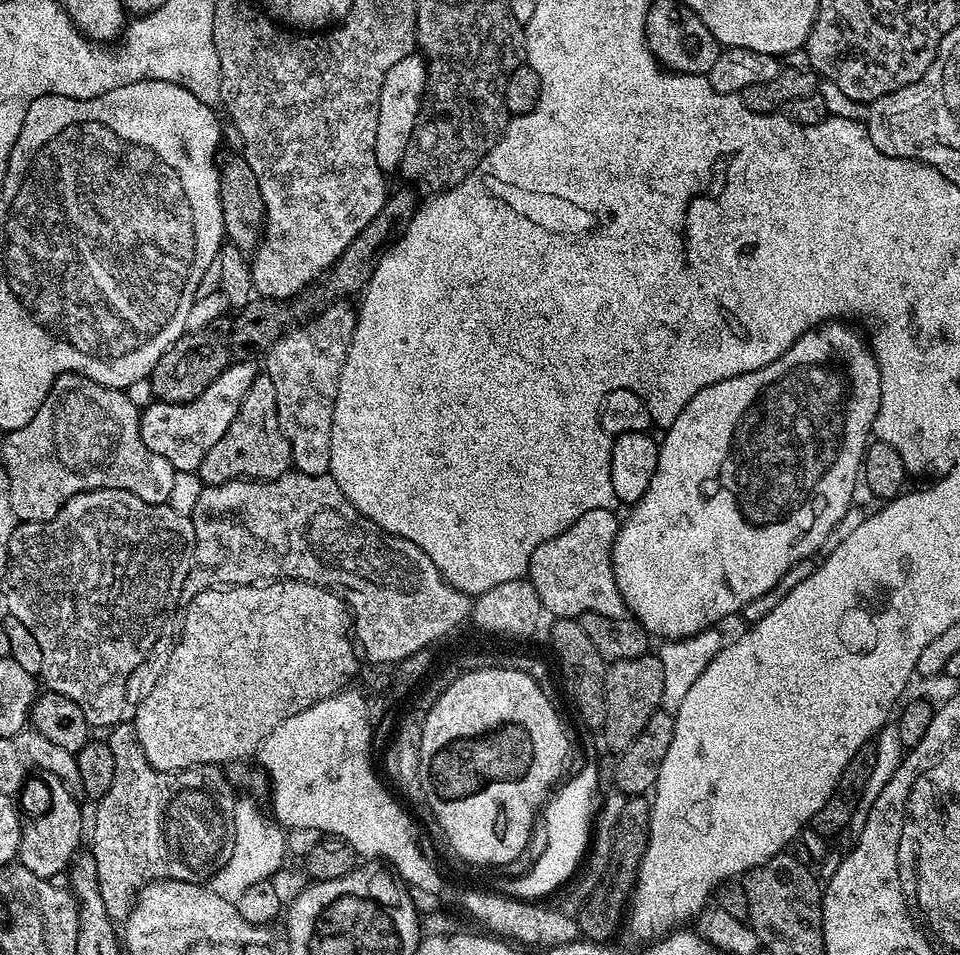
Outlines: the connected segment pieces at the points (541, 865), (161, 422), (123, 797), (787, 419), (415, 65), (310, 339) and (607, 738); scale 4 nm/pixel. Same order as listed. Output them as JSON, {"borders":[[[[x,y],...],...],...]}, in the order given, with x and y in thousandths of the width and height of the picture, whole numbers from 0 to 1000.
{"borders":[[[[609,758],[603,761],[602,769],[610,798],[606,806],[588,823],[585,821],[572,837],[567,848],[570,873],[567,888],[546,917],[533,919],[523,927],[523,932],[528,938],[540,939],[551,945],[568,941],[567,938],[581,931],[597,915],[603,901],[605,904],[611,893],[616,881],[617,862],[625,840],[625,804],[623,802],[625,779],[618,763]]],[[[250,375],[245,379],[239,380],[235,387],[231,387],[231,392],[227,392],[227,396],[223,396],[223,400],[219,400],[219,404],[215,404],[215,408],[210,408],[210,413],[206,413],[206,417],[202,417],[193,423],[168,423],[158,421],[153,424],[146,432],[146,458],[152,468],[160,475],[172,477],[177,484],[177,488],[181,488],[184,494],[204,494],[207,491],[210,480],[215,480],[223,466],[226,465],[227,459],[231,459],[231,454],[235,454],[235,446],[240,446],[240,442],[244,442],[244,434],[248,434],[248,425],[252,425],[252,417],[256,417],[256,408],[260,408],[260,404],[269,393],[266,376]]],[[[126,756],[116,763],[110,771],[111,779],[117,790],[119,790],[119,819],[115,822],[115,827],[110,828],[108,835],[99,839],[100,855],[94,859],[94,875],[96,871],[96,888],[94,895],[100,904],[100,914],[102,915],[102,932],[106,936],[106,945],[110,945],[110,957],[119,965],[128,965],[133,962],[138,956],[138,948],[144,937],[144,932],[152,926],[157,926],[159,921],[198,921],[201,924],[213,924],[235,907],[242,897],[242,891],[245,888],[245,865],[244,848],[247,830],[242,830],[244,821],[241,816],[233,814],[234,805],[223,800],[208,800],[204,804],[189,804],[185,808],[170,808],[156,798],[152,798],[152,790],[148,790],[148,781],[142,775],[142,759],[138,756]]],[[[883,337],[854,339],[832,352],[827,362],[823,362],[815,375],[802,379],[802,383],[744,400],[744,404],[727,408],[710,434],[706,434],[706,438],[702,438],[700,445],[691,453],[692,461],[690,457],[686,462],[688,474],[681,501],[677,501],[677,509],[668,524],[657,529],[655,536],[658,537],[649,541],[638,573],[638,596],[650,627],[650,636],[680,667],[713,670],[716,666],[749,654],[749,649],[754,649],[766,641],[768,644],[779,631],[802,619],[829,590],[849,583],[850,577],[857,575],[861,561],[877,546],[883,532],[889,530],[888,518],[898,498],[900,471],[909,455],[908,443],[913,440],[917,424],[917,388],[905,357],[901,353],[899,356],[886,341],[889,342]]],[[[428,57],[406,70],[398,87],[398,98],[394,104],[394,145],[390,145],[390,165],[394,165],[394,174],[401,182],[414,179],[423,161],[423,153],[427,153],[427,145],[431,140],[431,132],[435,128],[438,112],[442,106],[442,91],[446,89],[446,69],[441,58]]],[[[358,316],[345,318],[324,337],[305,342],[285,357],[277,370],[277,392],[285,400],[285,413],[290,413],[292,449],[302,463],[304,490],[315,496],[335,498],[344,488],[344,450],[352,396],[371,345],[372,324],[360,319]]],[[[676,685],[640,691],[632,696],[633,705],[629,711],[631,727],[631,752],[627,763],[627,775],[641,785],[649,785],[658,780],[665,769],[671,766],[673,756],[688,741],[690,735],[690,693],[686,686]]]]}

